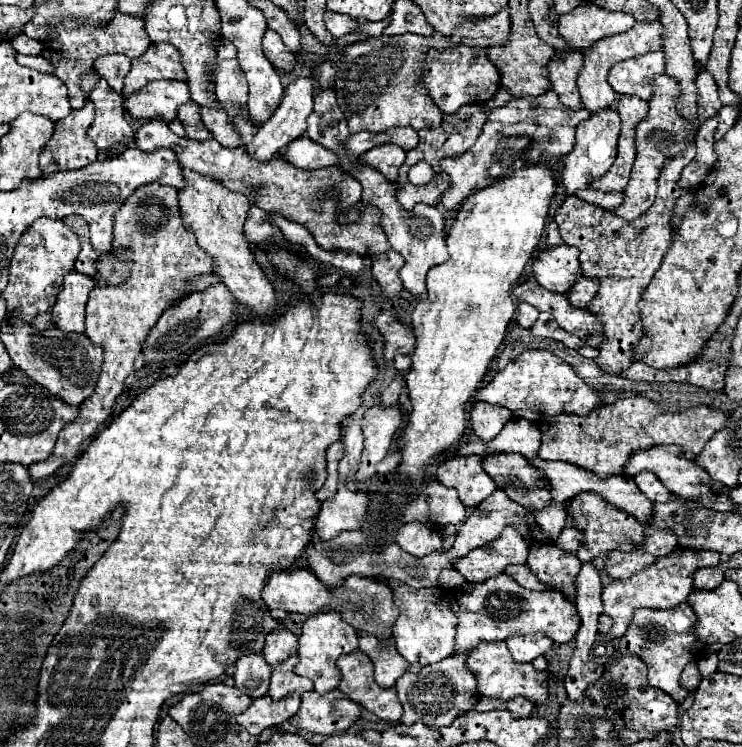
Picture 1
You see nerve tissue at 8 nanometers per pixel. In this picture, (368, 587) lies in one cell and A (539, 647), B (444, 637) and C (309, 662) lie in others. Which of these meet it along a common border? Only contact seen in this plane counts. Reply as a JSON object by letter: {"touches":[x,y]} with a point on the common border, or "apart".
{"A":"apart","B":{"touches":[392,631]},"C":{"touches":[344,619]}}

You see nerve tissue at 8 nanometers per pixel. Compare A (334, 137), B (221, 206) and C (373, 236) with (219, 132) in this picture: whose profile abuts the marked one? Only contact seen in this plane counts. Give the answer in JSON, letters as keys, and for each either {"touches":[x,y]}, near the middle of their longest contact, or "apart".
{"A":"apart","B":"apart","C":{"touches":[225,146]}}

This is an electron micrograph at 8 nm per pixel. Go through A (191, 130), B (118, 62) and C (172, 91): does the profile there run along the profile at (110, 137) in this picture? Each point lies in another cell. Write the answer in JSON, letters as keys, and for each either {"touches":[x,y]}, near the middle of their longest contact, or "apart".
{"A":"apart","B":{"touches":[111,86]},"C":{"touches":[123,104]}}

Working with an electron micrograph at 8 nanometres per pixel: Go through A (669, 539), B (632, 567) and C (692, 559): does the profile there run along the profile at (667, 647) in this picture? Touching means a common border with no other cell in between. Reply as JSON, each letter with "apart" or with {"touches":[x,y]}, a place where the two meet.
{"A":"apart","B":"apart","C":{"touches":[647,608]}}

